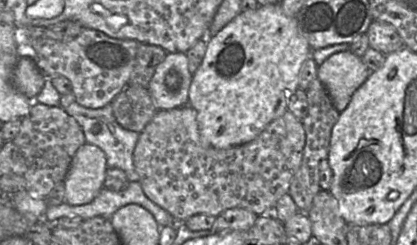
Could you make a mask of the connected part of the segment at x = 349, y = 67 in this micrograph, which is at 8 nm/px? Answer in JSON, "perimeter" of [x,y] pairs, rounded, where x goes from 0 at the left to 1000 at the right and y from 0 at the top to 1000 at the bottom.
{"perimeter":[[[839,204],[803,216],[763,273],[760,314],[777,347],[803,445],[818,461],[844,388],[880,327],[887,290]]]}

